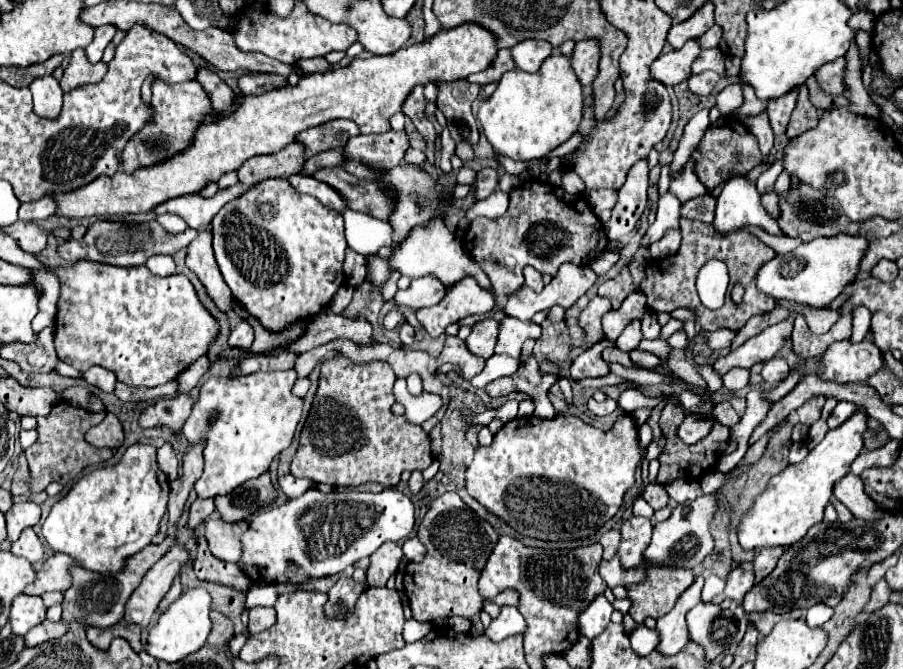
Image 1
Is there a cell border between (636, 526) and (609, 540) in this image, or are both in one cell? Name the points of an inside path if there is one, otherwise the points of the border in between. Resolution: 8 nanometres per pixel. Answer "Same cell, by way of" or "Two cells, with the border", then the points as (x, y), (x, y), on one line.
Two cells, with the border (617, 556), (617, 552), (620, 548), (621, 543), (621, 533), (618, 529)

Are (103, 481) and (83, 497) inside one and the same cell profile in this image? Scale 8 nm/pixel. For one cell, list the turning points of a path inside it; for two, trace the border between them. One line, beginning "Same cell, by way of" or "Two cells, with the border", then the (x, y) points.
Same cell, by way of (95, 493)

